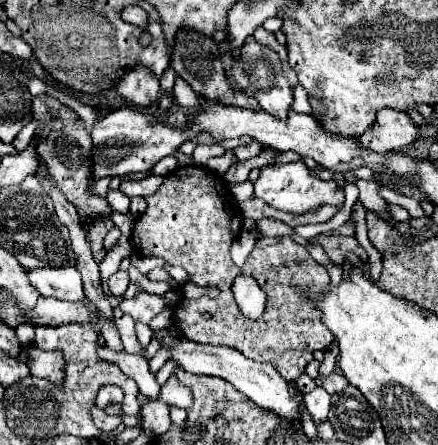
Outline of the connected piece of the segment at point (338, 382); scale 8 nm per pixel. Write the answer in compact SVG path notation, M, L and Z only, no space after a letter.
M337 372L329 374L327 378L317 376L317 378L315 378L315 384L317 384L317 386L321 386L321 388L325 388L329 394L343 392L343 390L349 386L349 382L343 378L343 374L337 374Z

